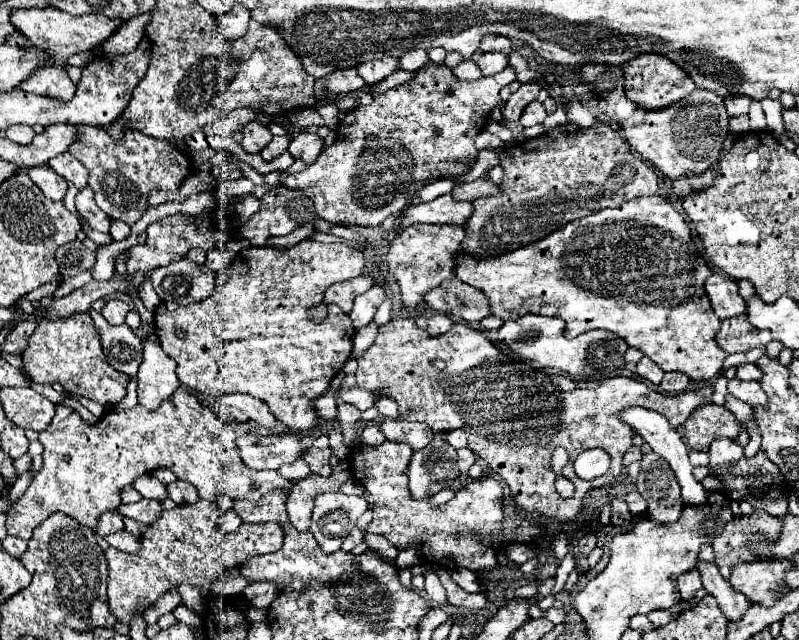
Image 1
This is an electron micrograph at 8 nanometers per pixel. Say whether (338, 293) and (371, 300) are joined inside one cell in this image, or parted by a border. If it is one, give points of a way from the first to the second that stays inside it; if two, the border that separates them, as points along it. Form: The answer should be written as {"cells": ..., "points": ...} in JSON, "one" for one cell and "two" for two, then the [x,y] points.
{"cells":"two","points":[[349,315],[353,309],[354,299],[367,292],[371,286],[374,286]]}

